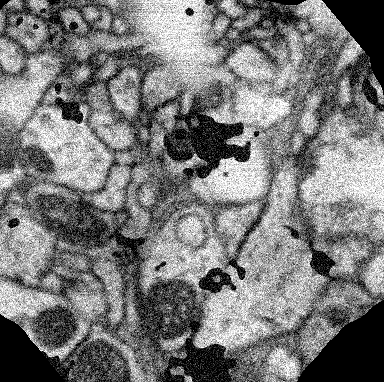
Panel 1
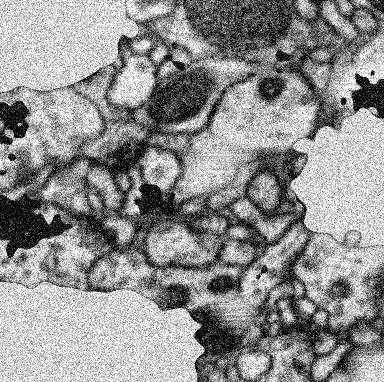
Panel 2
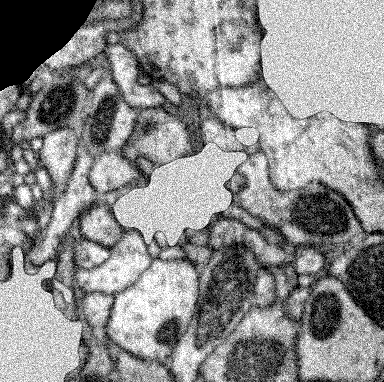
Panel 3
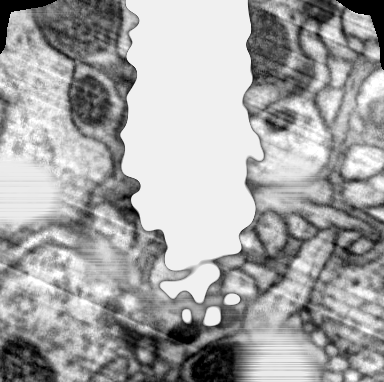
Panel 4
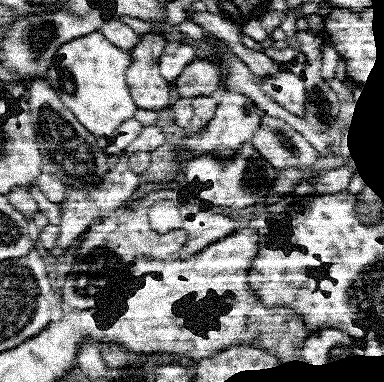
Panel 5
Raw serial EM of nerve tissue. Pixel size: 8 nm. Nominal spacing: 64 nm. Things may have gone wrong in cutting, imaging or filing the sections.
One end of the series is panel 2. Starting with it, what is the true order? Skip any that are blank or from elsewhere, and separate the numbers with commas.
2, 4, 3, 5, 1

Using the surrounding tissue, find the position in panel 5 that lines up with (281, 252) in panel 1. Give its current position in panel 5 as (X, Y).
(229, 278)

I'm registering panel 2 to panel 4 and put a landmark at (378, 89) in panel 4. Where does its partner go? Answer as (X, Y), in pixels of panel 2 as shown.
(374, 57)

